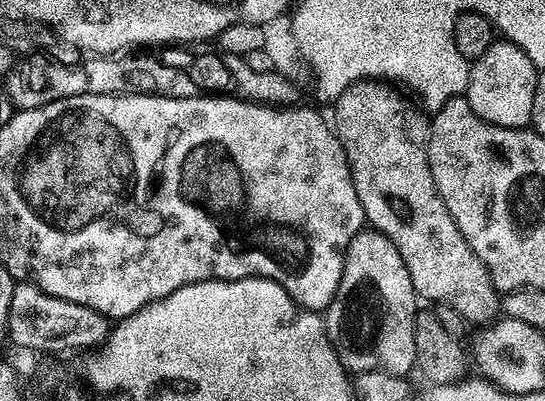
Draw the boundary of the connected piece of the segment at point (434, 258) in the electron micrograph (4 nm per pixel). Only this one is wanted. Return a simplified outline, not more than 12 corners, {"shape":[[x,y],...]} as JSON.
{"shape":[[350,84],[336,138],[365,220],[421,300],[469,324],[501,296],[434,185],[425,112]]}

